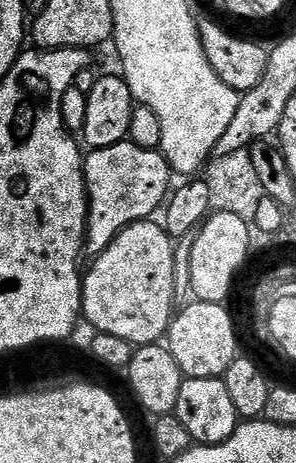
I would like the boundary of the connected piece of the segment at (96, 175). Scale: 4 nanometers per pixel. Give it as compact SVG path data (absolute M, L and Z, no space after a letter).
M131 142L92 149L84 161L89 217L83 252L86 257L96 258L127 226L148 221L156 217L156 212L158 215L171 192L171 169L158 149L140 148Z

